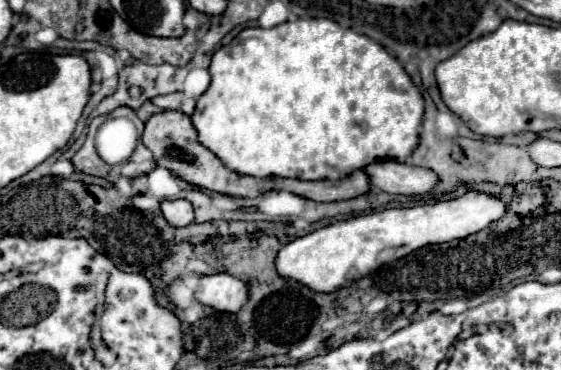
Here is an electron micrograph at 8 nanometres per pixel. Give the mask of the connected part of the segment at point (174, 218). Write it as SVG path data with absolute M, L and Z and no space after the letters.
M172 199L172 201L162 201L162 213L168 219L170 225L174 227L186 227L194 221L194 211L192 203L186 199Z

